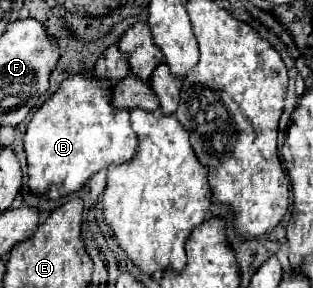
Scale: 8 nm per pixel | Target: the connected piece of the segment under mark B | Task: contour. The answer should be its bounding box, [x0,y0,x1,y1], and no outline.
[23,77,137,199]

